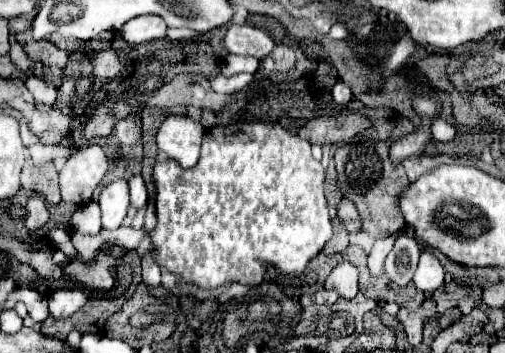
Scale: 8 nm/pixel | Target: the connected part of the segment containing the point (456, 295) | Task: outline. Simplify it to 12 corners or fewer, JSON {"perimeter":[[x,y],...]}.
{"perimeter":[[443,284],[431,294],[439,312],[483,308],[479,286]]}

